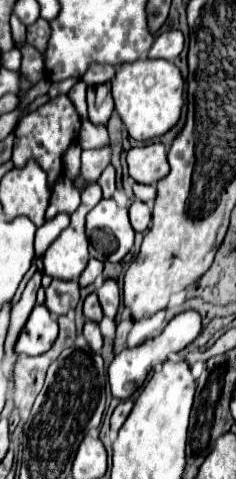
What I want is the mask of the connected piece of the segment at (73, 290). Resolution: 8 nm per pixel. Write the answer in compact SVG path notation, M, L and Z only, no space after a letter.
M52 280L52 284L46 288L44 306L50 310L50 314L58 318L66 314L70 308L74 308L78 300L80 300L80 286L76 282Z

